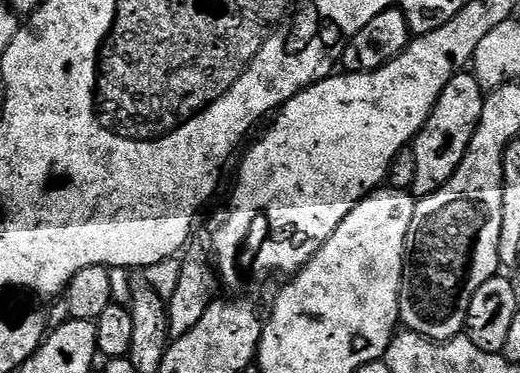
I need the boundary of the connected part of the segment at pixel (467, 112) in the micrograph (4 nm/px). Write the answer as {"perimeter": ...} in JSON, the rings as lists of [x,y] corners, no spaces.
{"perimeter":[[[462,73],[447,81],[447,89],[443,89],[435,109],[429,114],[425,128],[417,134],[411,144],[411,152],[413,151],[411,191],[417,199],[426,199],[431,193],[447,185],[447,181],[451,181],[451,177],[459,169],[483,117],[486,94],[471,73]]]}

